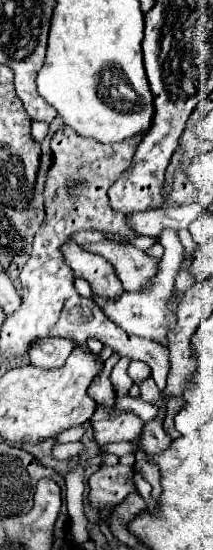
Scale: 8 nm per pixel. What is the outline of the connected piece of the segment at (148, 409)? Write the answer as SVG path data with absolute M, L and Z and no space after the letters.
M131 396L121 398L117 406L121 406L121 410L123 410L123 408L125 408L125 410L133 410L143 422L155 420L155 418L157 418L157 412L159 412L157 406L153 406L153 404L145 402L145 400L141 400L141 398L131 398Z

